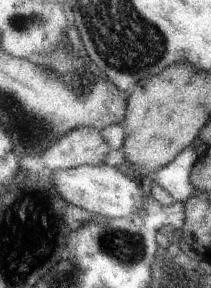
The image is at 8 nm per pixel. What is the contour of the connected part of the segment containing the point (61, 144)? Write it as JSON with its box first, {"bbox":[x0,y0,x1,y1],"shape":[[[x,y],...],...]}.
{"bbox":[40,127,111,171],"shape":[[[77,127],[61,135],[50,147],[40,153],[45,171],[55,169],[70,169],[81,165],[104,164],[105,156],[111,149],[105,144],[100,131],[93,127]]]}

